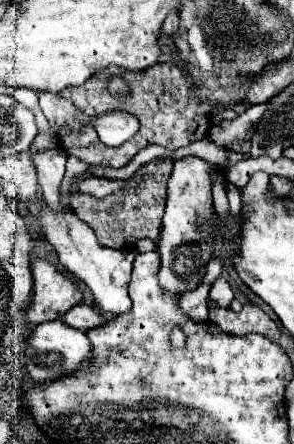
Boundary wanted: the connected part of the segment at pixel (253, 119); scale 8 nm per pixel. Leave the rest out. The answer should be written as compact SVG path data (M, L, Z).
M257 104L257 106L247 108L235 120L223 120L223 122L211 126L211 130L209 130L211 142L221 148L227 148L227 146L231 146L233 140L245 138L251 132L253 124L257 124L257 120L263 116L265 110L267 110L267 104Z

